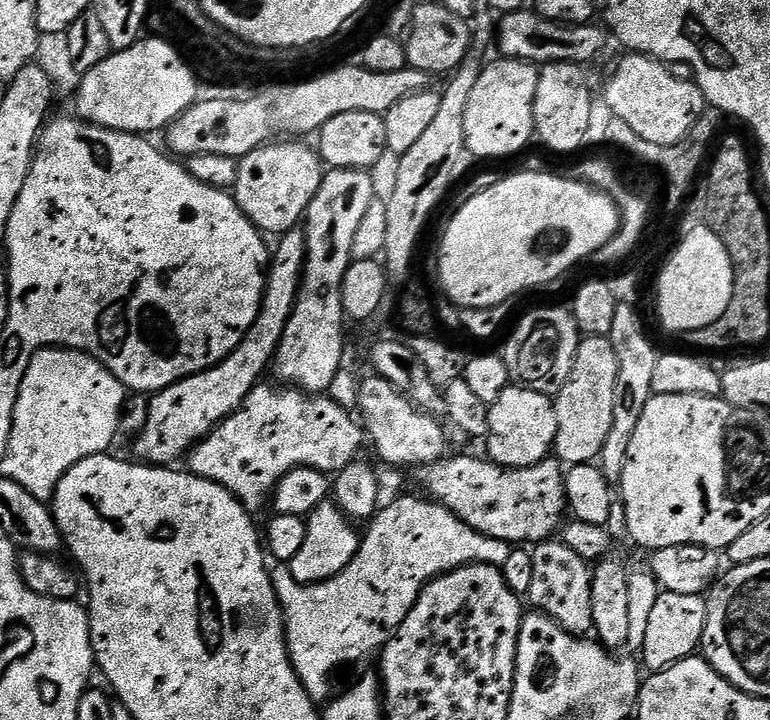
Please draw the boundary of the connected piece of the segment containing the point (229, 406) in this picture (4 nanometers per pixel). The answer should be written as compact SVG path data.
M297 226L285 232L283 236L279 237L275 241L274 247L270 252L270 263L268 266L268 271L266 273L266 279L264 282L264 297L262 298L262 306L258 310L258 318L254 318L254 326L250 326L250 330L244 335L244 341L235 348L234 351L221 364L216 364L212 368L206 369L204 372L199 372L193 376L187 376L185 380L179 380L176 384L171 384L170 387L162 389L161 392L155 393L151 397L152 400L148 404L148 421L144 424L144 429L140 432L140 437L136 440L136 452L141 461L145 464L151 464L153 466L172 466L177 462L175 460L183 461L187 457L188 453L200 443L201 440L207 438L214 429L216 429L219 424L221 424L224 419L230 414L234 414L241 406L244 399L252 393L252 389L256 387L257 384L261 383L262 377L260 376L264 372L264 367L271 365L273 363L274 357L276 355L276 347L282 342L282 334L286 330L286 322L290 322L290 314L294 310L296 305L296 298L300 295L300 283L304 277L304 263L306 262L306 238L304 237L303 227Z

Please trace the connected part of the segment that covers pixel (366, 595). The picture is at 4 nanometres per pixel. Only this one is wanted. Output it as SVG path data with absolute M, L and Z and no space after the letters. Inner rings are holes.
M400 496L393 504L385 503L367 525L356 556L334 578L320 584L299 584L287 566L271 569L272 585L284 611L284 636L288 639L288 657L311 700L324 702L333 695L332 675L343 664L356 664L368 655L379 653L393 632L410 614L414 602L424 585L444 572L452 572L463 564L495 564L503 566L510 558L513 545L504 540L490 538L462 522L449 508L431 499L419 500L416 496Z

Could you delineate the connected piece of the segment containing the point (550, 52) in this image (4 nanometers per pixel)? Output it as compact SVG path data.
M535 10L505 12L498 20L499 55L509 60L527 60L529 64L537 66L557 64L563 60L567 60L570 64L588 66L588 63L604 48L605 29L597 24L596 22L559 24L542 18Z

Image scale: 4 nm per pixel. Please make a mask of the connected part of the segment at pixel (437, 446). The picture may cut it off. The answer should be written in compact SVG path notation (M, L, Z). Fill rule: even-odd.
M369 374L361 382L360 412L364 415L367 439L388 464L401 464L402 467L411 469L413 466L433 464L435 460L445 459L449 451L441 421L431 412L417 408L408 397L397 392L392 384L381 376Z

